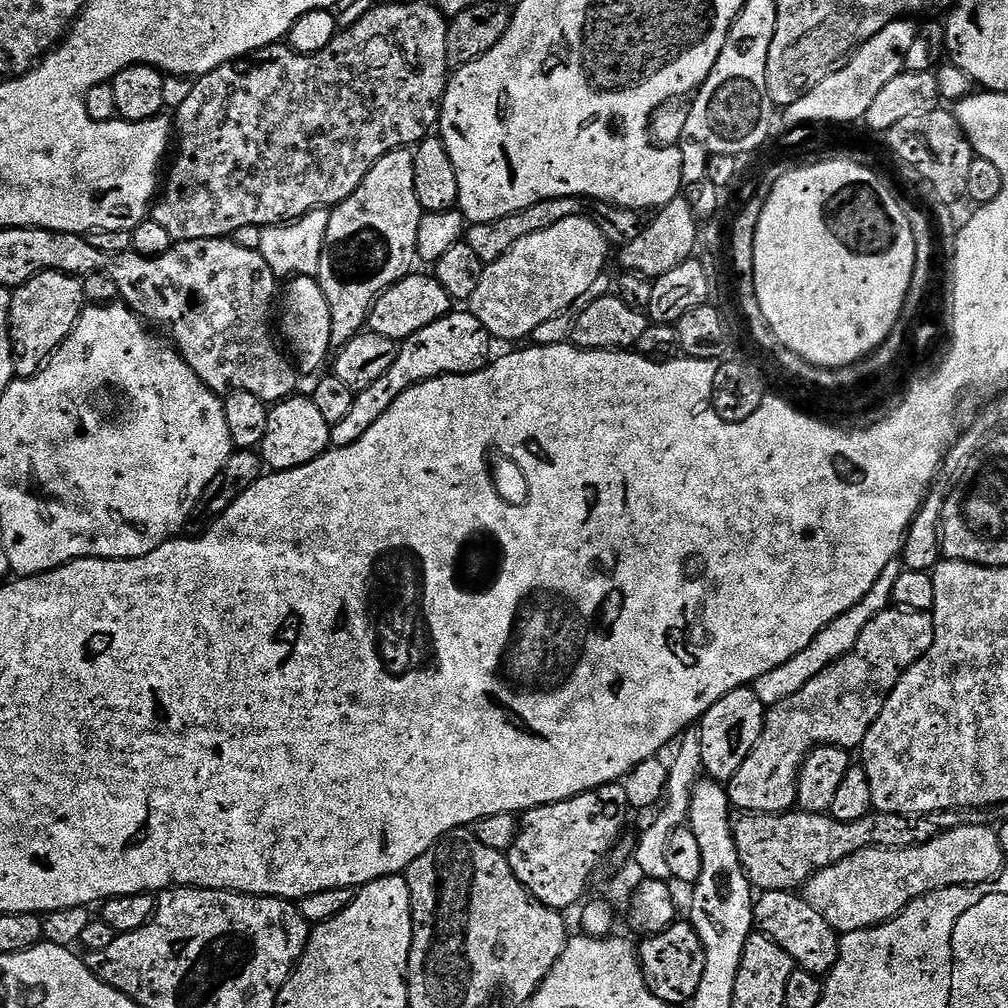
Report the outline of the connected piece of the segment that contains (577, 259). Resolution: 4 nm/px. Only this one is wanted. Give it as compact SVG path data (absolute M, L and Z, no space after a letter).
M587 215L562 218L562 222L554 222L554 226L538 230L538 234L526 234L526 238L522 238L522 242L514 242L512 249L502 254L498 262L487 265L482 282L478 282L478 290L474 290L472 295L470 310L497 341L527 341L538 326L550 319L563 317L568 307L578 305L582 294L597 281L599 275L606 272L604 263L608 260L608 251L607 238Z

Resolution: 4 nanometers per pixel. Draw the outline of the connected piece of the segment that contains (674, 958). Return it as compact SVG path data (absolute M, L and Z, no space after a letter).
M672 923L662 934L647 937L639 945L638 951L640 965L644 971L648 989L658 998L662 998L662 1002L666 1002L669 1006L676 1006L676 1004L687 1005L694 998L694 994L698 994L698 986L702 983L702 970L706 970L706 954L702 950L702 942L691 923Z

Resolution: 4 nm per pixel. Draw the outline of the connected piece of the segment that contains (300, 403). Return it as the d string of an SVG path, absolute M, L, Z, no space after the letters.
M293 394L287 400L271 405L266 422L266 438L262 438L258 451L272 472L289 472L306 466L329 451L332 443L332 425L322 418L322 413L311 398L300 395Z

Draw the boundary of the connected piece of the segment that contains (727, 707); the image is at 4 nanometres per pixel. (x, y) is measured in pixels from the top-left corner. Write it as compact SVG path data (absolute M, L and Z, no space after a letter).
M752 687L739 688L726 698L718 698L710 710L700 717L698 731L700 733L700 745L702 746L702 762L705 773L717 782L727 782L738 774L742 762L750 758L750 750L762 738L762 726L766 706L758 702L758 694L754 694Z

